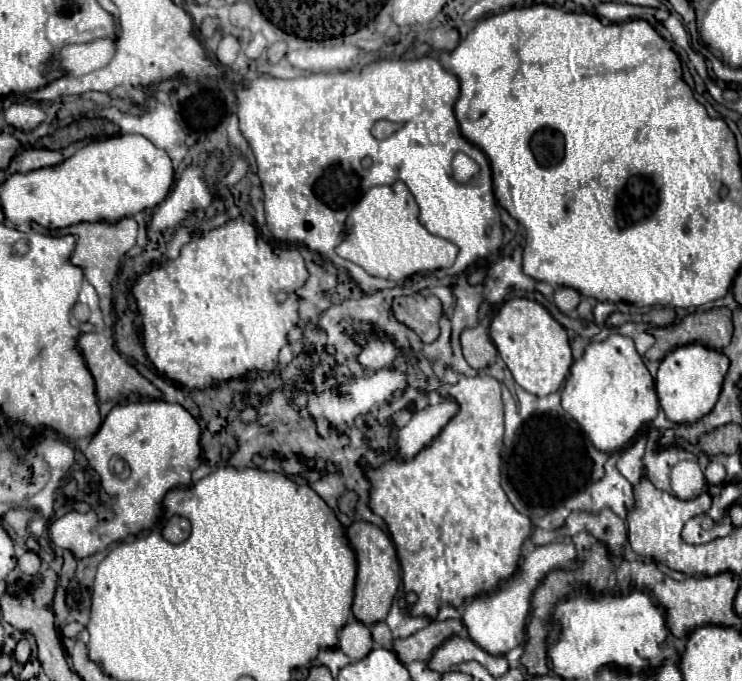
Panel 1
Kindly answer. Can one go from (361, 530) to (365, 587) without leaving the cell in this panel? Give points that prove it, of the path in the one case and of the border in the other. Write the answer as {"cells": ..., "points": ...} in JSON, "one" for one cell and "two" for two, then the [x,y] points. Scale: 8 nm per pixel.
{"cells":"one","points":[[364,559]]}

